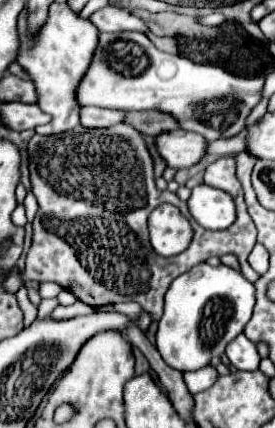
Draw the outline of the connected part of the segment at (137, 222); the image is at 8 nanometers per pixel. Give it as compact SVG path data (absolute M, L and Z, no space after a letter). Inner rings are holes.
M127 123L107 129L85 129L77 125L59 135L33 135L29 141L29 171L31 191L39 201L39 211L33 221L33 245L27 253L23 277L19 279L55 281L91 307L137 301L151 313L153 321L159 321L163 315L163 295L171 281L213 255L223 257L231 253L239 259L245 279L253 283L259 277L247 263L257 229L247 213L243 189L235 177L233 157L221 157L209 165L205 169L205 183L235 199L235 223L223 231L207 231L193 217L185 215L195 235L191 245L173 257L157 255L149 243L149 213L161 203L169 203L169 193L157 189L153 157L143 133L135 127ZM129 205L143 207L127 209Z

